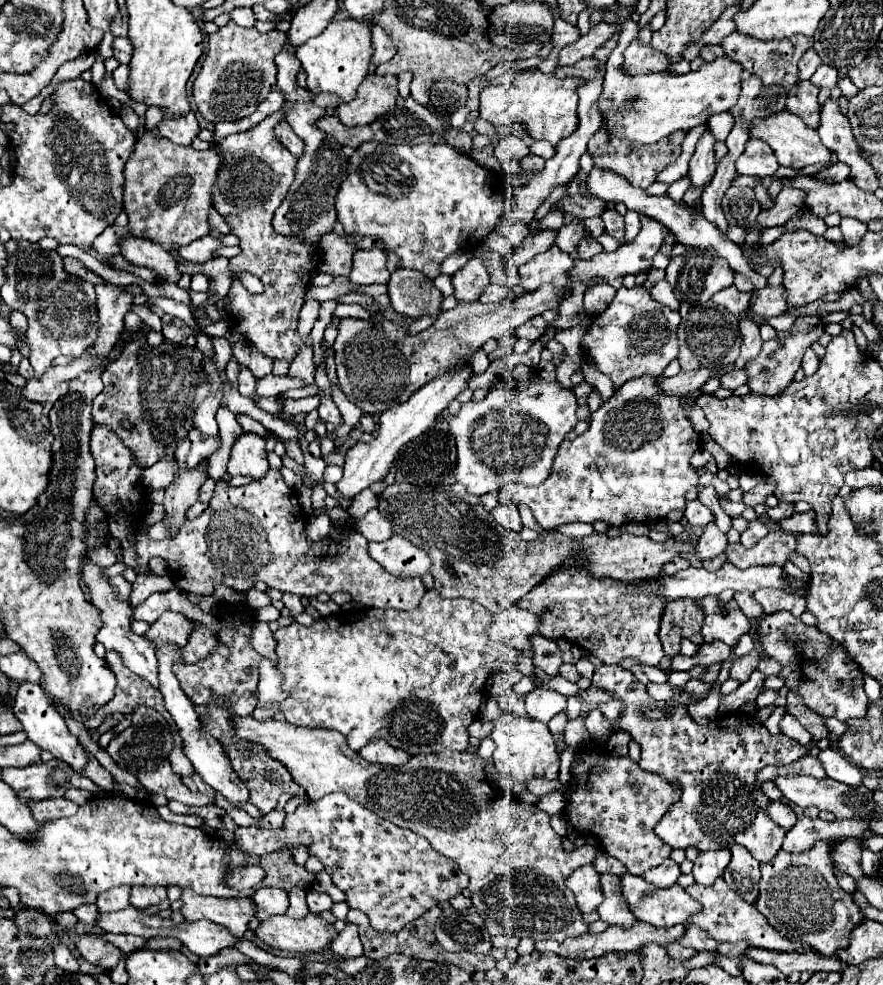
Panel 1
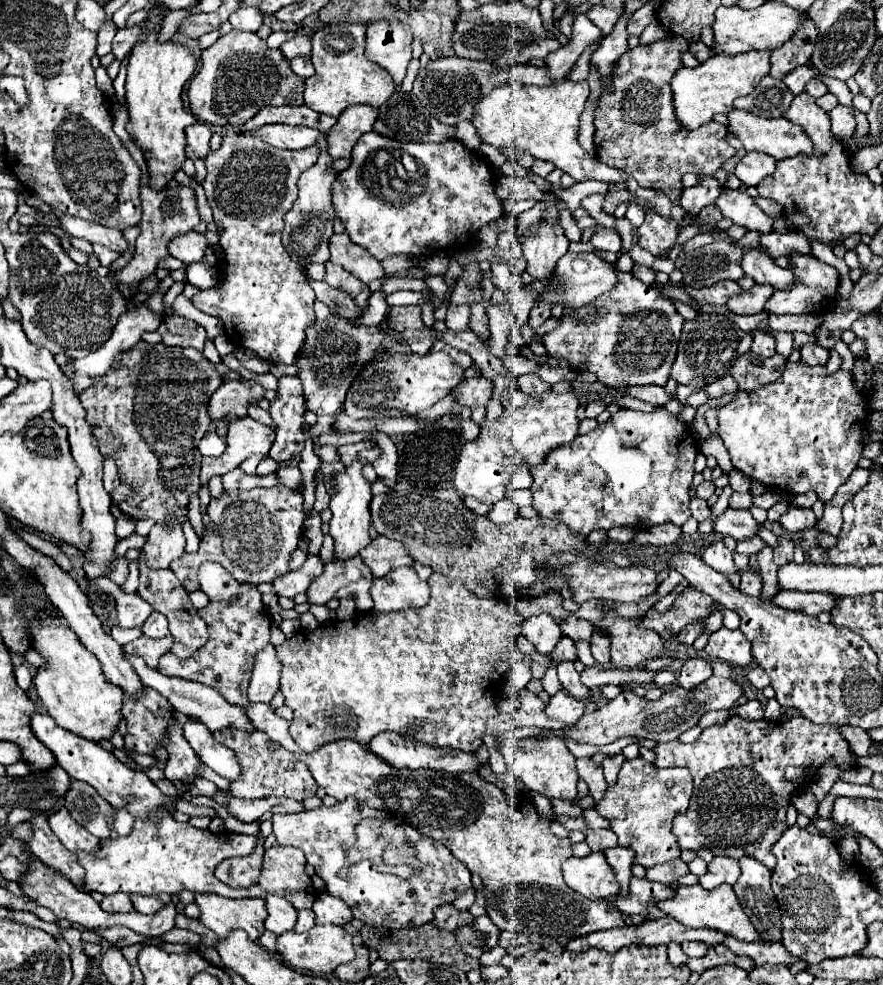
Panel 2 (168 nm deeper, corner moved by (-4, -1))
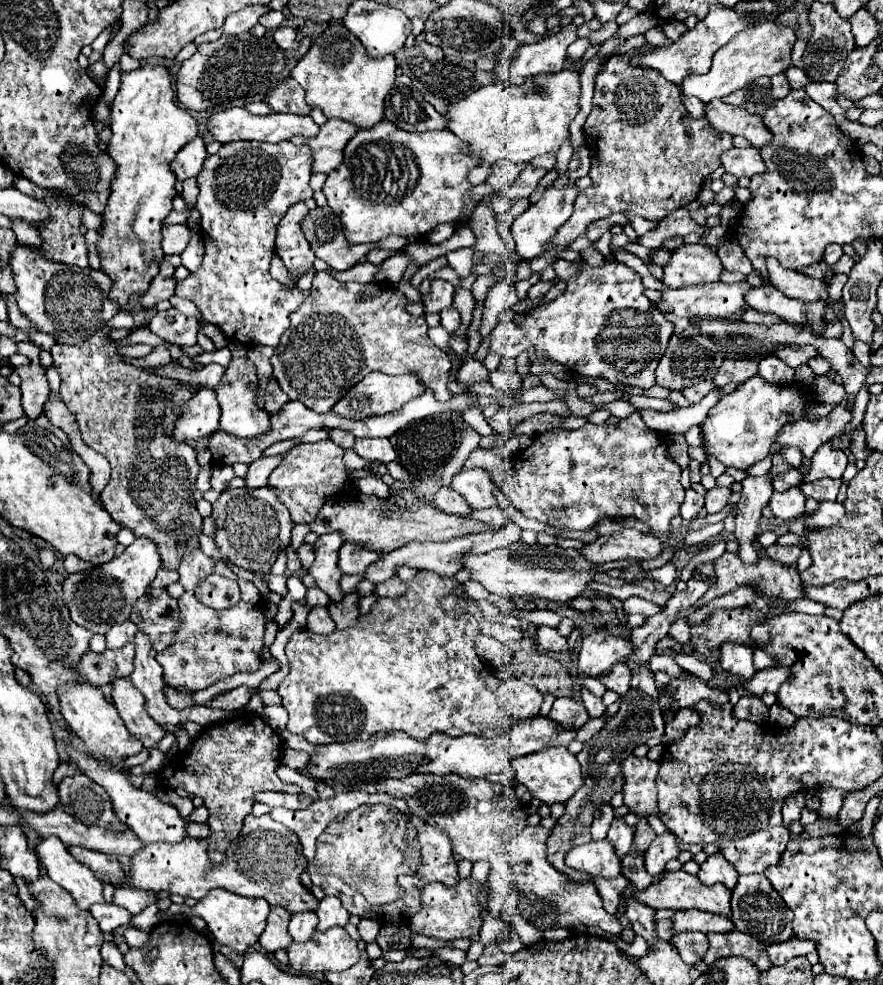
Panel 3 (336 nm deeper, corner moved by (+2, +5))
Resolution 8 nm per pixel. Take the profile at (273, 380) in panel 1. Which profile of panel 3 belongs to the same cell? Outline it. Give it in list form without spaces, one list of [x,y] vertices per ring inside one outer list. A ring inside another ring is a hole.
[[[202,387],[184,407],[184,413],[176,421],[176,429],[172,431],[172,437],[176,441],[196,441],[208,433],[214,433],[218,429],[220,419],[220,407],[216,401],[216,393],[212,389]]]

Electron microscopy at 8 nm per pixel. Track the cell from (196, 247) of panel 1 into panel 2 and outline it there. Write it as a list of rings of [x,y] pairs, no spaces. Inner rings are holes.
[[[184,233],[184,235],[176,235],[174,239],[170,239],[168,243],[168,253],[176,259],[180,259],[182,263],[190,265],[196,261],[202,261],[204,251],[208,247],[208,241],[204,235],[200,233]]]

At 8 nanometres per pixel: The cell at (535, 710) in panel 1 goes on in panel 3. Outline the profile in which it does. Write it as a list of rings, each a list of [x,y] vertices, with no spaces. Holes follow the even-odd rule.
[[[558,697],[552,705],[552,711],[548,713],[550,719],[554,719],[556,723],[570,727],[570,729],[578,729],[580,725],[584,725],[588,721],[588,711],[584,709],[584,705],[578,699],[570,699],[570,697]]]

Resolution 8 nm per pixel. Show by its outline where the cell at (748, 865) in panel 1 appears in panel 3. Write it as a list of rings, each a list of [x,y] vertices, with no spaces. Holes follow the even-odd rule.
[[[764,873],[740,875],[736,887],[732,889],[732,923],[738,931],[748,933],[762,941],[764,945],[782,943],[792,937],[794,913],[786,907],[782,897],[774,891]]]

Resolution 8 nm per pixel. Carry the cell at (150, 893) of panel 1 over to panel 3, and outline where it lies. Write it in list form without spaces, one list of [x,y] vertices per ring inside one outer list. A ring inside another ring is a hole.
[[[116,887],[116,893],[114,893],[114,903],[126,907],[132,915],[138,915],[140,911],[144,911],[148,905],[152,905],[156,901],[158,901],[156,893],[144,893],[140,889]]]

